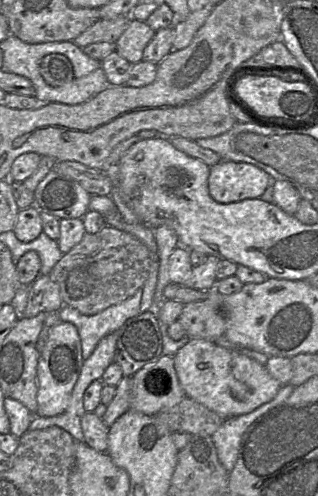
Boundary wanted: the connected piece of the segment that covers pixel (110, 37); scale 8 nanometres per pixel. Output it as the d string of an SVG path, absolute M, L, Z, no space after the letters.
M129 16L99 19L91 27L77 36L73 42L81 49L93 43L108 42L116 44L127 28L129 20Z

